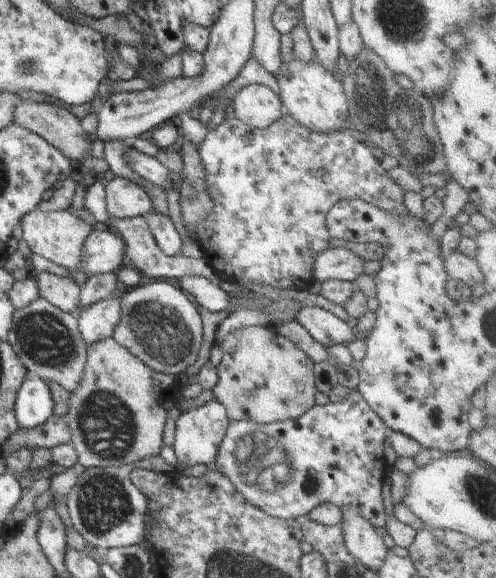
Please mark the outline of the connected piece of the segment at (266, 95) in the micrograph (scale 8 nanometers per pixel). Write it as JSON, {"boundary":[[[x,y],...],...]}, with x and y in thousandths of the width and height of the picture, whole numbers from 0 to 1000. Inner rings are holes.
{"boundary":[[[512,145],[490,151],[468,175],[462,197],[520,223],[546,220],[577,196],[563,166],[534,147]]]}

